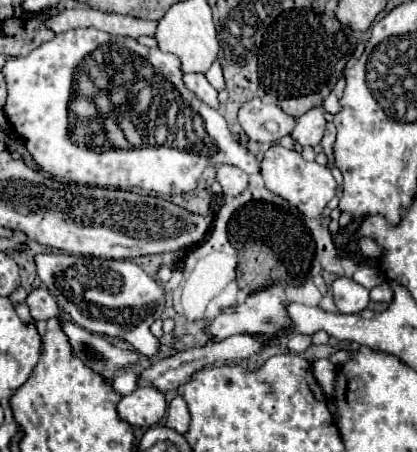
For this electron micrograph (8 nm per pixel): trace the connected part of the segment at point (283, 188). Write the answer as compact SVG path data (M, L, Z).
M278 143L272 145L264 153L264 159L260 161L260 175L262 175L268 191L272 191L272 193L280 195L282 199L286 199L292 207L296 207L306 217L320 217L326 203L336 193L336 181L334 181L328 167L322 167L316 161L308 163L308 161L302 159L300 153L284 149Z

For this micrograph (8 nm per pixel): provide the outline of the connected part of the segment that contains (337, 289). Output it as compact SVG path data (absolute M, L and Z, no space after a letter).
M338 277L330 285L330 293L340 313L360 313L368 307L368 301L370 301L368 289L350 277Z

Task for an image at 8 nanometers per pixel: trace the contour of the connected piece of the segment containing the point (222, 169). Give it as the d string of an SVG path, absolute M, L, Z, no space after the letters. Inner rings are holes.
M220 165L216 179L220 181L224 195L230 197L240 195L248 187L248 175L242 169L236 169L234 165Z

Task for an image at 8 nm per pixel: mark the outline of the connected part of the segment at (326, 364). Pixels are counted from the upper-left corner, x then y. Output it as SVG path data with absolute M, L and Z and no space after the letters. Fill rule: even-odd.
M318 359L312 363L312 371L316 381L320 381L320 387L324 389L326 397L330 397L334 391L337 367L329 359Z

